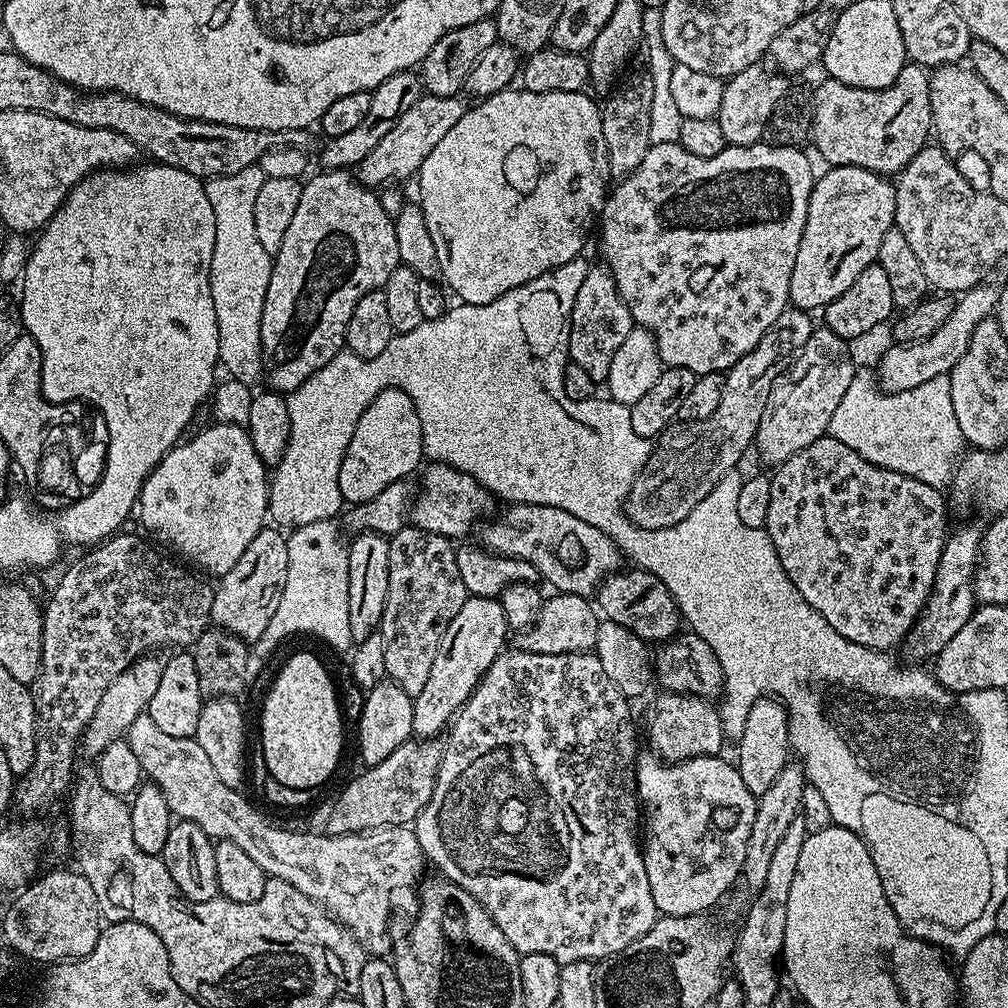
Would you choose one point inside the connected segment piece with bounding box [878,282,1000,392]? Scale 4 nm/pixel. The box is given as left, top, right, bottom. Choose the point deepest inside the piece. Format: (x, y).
(903, 366)

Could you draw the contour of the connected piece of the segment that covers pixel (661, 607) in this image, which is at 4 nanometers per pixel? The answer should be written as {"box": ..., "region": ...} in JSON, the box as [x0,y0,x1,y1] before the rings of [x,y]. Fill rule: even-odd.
{"box":[594,570,682,642],"region":[[[621,570],[612,573],[596,589],[594,600],[598,605],[599,615],[609,624],[626,626],[646,642],[653,642],[652,640],[663,642],[672,639],[682,624],[676,599],[669,594],[666,586],[654,574],[643,570],[631,571]]]}

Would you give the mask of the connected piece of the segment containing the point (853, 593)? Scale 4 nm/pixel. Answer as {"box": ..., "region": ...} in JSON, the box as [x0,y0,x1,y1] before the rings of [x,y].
{"box":[764,434,950,650],"region":[[[827,434],[810,442],[810,446],[806,446],[806,450],[798,450],[798,454],[794,454],[773,472],[776,473],[771,473],[770,476],[772,481],[770,506],[766,513],[764,528],[782,562],[782,570],[786,570],[786,574],[790,578],[790,582],[794,582],[798,594],[802,594],[802,598],[806,598],[808,605],[818,614],[822,614],[822,618],[826,618],[826,622],[830,622],[830,626],[834,626],[834,630],[838,630],[838,634],[842,634],[842,638],[846,638],[850,642],[858,642],[858,646],[877,650],[892,650],[888,648],[896,648],[899,644],[901,647],[907,641],[909,632],[916,624],[920,611],[926,606],[928,596],[932,593],[934,574],[938,570],[938,558],[942,558],[944,541],[950,531],[949,525],[945,525],[945,493],[934,486],[926,486],[926,482],[918,482],[918,478],[910,478],[906,474],[898,474],[894,470],[874,466],[874,462],[866,462],[866,458],[862,458],[862,454],[854,454],[854,450],[850,450],[850,446],[845,446],[843,442],[838,442],[838,438]]]}

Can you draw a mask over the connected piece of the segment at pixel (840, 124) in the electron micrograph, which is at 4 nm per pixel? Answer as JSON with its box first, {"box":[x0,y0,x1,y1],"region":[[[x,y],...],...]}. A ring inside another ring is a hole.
{"box":[811,62,933,177],"region":[[[905,62],[898,78],[885,88],[855,88],[831,78],[824,78],[812,92],[811,143],[816,143],[820,156],[828,166],[858,166],[880,176],[891,177],[919,154],[933,135],[932,107],[928,89],[929,73],[923,64]]]}

